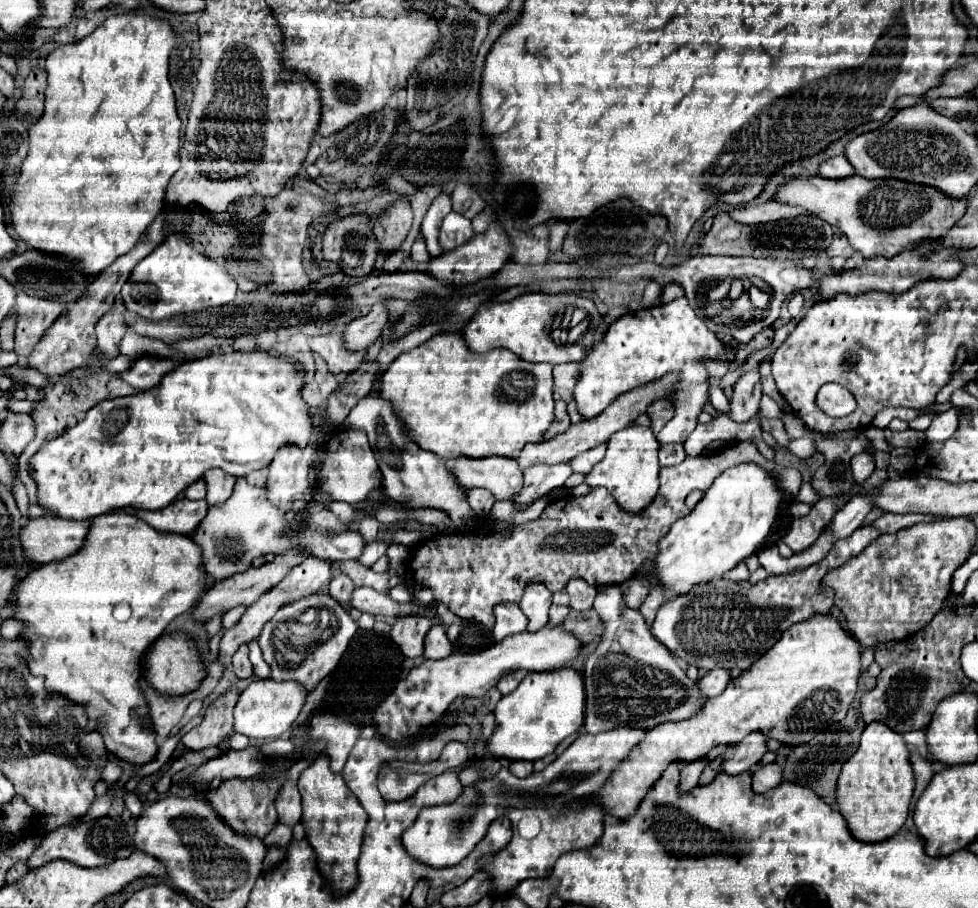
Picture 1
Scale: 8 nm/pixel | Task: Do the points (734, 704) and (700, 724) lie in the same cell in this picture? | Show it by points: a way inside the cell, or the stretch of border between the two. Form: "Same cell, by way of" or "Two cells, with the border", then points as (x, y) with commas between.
Same cell, by way of (715, 711)

